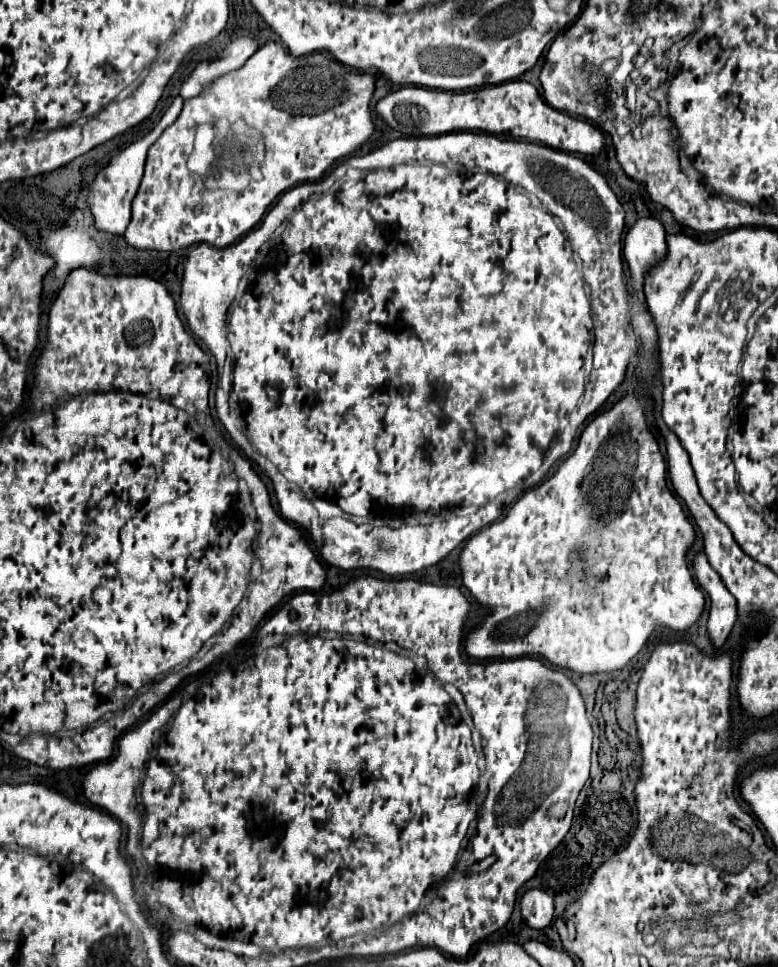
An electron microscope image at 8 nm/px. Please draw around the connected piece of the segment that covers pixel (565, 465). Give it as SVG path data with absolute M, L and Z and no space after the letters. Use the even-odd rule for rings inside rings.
M627 394L627 396L625 396L625 398L621 398L621 400L619 400L619 402L617 402L617 403L616 403L616 404L615 404L615 406L613 406L613 408L611 408L611 410L609 410L609 412L607 412L607 414L603 414L603 416L595 416L595 418L593 418L593 420L591 420L591 422L589 422L589 424L587 424L587 428L585 428L585 430L583 430L583 432L581 432L581 436L579 436L579 444L577 444L577 448L575 448L575 450L573 450L573 452L571 452L571 456L569 456L569 458L567 458L567 460L565 460L565 462L561 462L561 466L559 466L559 468L557 468L557 472L555 472L555 474L553 474L553 476L549 476L549 478L547 478L547 480L543 480L543 482L541 482L541 484L539 484L539 486L535 486L535 488L531 488L531 490L527 490L527 492L525 492L525 494L523 494L523 496L521 496L521 498L519 498L519 500L517 500L517 502L515 502L515 504L513 504L513 506L511 506L511 510L509 510L509 512L507 512L507 514L505 514L505 518L503 518L503 520L497 520L497 522L495 522L495 524L489 524L489 526L485 526L485 528L481 528L481 530L479 530L479 532L477 532L477 534L475 534L475 536L473 536L473 538L471 538L471 540L469 540L469 542L467 542L467 546L465 546L465 550L463 550L463 552L461 552L461 574L463 574L463 584L465 584L465 586L467 586L467 588L469 588L469 592L471 592L471 594L473 594L473 596L475 596L475 598L477 598L477 600L479 600L479 602L481 602L481 604L483 604L483 606L485 606L485 608L487 608L487 614L485 614L485 616L483 616L483 622L481 622L481 626L479 626L479 628L477 628L477 630L473 630L473 632L471 632L471 634L469 634L469 636L467 636L467 644L465 644L465 650L467 650L467 654L469 654L469 656L471 656L471 658L479 658L479 660L487 660L487 658L519 658L519 656L545 656L545 658L547 658L547 660L549 660L549 662L551 662L551 664L555 664L555 666L561 666L561 668L569 668L569 670L575 670L575 672L579 672L579 674L595 674L595 672L613 672L613 670L619 670L619 668L623 668L623 666L625 666L625 664L627 664L627 662L629 662L629 660L631 660L631 658L635 658L635 654L637 654L637 652L639 652L639 650L641 650L641 648L643 648L643 646L645 646L645 642L647 642L647 638L649 638L649 636L651 636L651 632L653 632L653 630L655 630L655 628L657 628L657 626L667 626L667 628L673 628L673 630L687 630L687 628L689 628L689 626L691 626L691 624L693 624L693 622L695 622L695 620L697 620L697 618L699 618L699 616L701 616L701 612L703 612L703 604L705 604L705 598L703 598L703 592L701 592L701 590L699 590L699 586L697 586L697 584L695 584L695 580L693 580L693 576L691 576L691 574L689 574L689 566L687 566L687 558L685 558L685 554L687 554L687 550L689 550L689 548L691 548L691 544L693 544L693 540L695 540L695 532L693 532L693 526L691 526L691 522L689 522L689 520L687 520L687 516L685 516L685 512L683 512L683 508L681 508L681 504L679 504L679 502L677 502L677 498L675 498L675 496L673 496L673 494L671 494L671 490L669 490L669 488L667 488L667 464L665 464L665 458L663 458L663 454L661 454L661 448L659 448L659 442L657 442L657 440L655 440L655 436L653 436L653 434L651 434L651 430L649 430L649 426L647 426L647 416L645 416L645 404L647 404L647 402L645 402L645 396L643 396L643 394ZM593 566L595 566L595 568L605 568L605 570L607 570L607 572L605 572L605 576L601 576L601 578L595 578L595 576L591 576L591 568L593 568Z

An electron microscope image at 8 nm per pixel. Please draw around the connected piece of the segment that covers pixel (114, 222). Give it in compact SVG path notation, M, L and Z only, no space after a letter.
M177 96L177 98L173 100L173 104L169 106L169 110L163 114L161 122L159 122L145 138L141 138L141 140L133 142L131 146L127 146L121 154L117 154L117 156L109 162L107 168L103 168L103 170L97 174L97 178L95 178L95 182L93 182L93 190L91 190L91 192L93 192L93 198L91 198L91 212L93 212L93 216L95 216L95 226L97 226L99 230L105 230L105 232L111 232L111 234L123 234L123 232L125 232L125 228L127 228L127 224L129 224L129 220L131 220L131 202L133 202L133 198L135 198L135 194L137 194L137 190L139 190L139 182L141 182L141 178L143 178L143 168L145 168L147 150L149 150L151 144L163 134L163 130L165 130L167 126L171 126L171 124L177 120L181 108L183 108L183 98Z

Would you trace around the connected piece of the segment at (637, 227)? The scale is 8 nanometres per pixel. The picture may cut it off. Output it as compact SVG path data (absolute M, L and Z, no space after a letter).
M639 218L627 232L623 242L623 256L629 264L631 276L635 280L635 290L641 302L643 296L643 276L645 270L657 264L667 252L665 244L665 230L659 220L655 218Z

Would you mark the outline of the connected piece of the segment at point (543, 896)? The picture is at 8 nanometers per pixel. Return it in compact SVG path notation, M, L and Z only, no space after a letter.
M527 890L521 898L521 914L527 926L543 930L553 920L553 896L545 890Z

